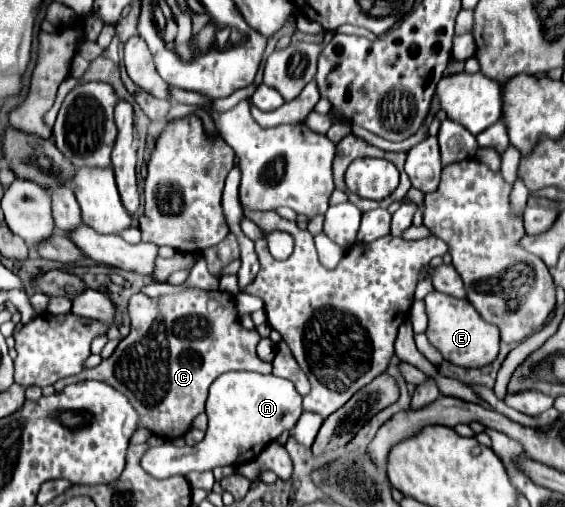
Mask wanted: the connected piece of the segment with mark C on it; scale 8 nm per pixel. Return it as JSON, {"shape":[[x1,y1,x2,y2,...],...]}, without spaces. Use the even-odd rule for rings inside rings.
{"shape":[[189,288,175,296,163,296,163,298,147,298,145,294,137,292,129,298,127,312,131,318,129,336,119,342,119,346,107,360,103,360,95,368,85,368,79,374,79,378,107,382,109,386,125,394,141,414,139,426,149,428,153,434,163,436,165,440,175,440,191,428,191,420,205,410,207,390,211,382,223,372,229,370,251,370,259,374,271,372,271,364,259,360,259,356,255,354,255,346,261,340,261,336,257,334,257,330,245,330,239,324,235,300,225,292,205,292],[193,330,201,332,193,336]]}

